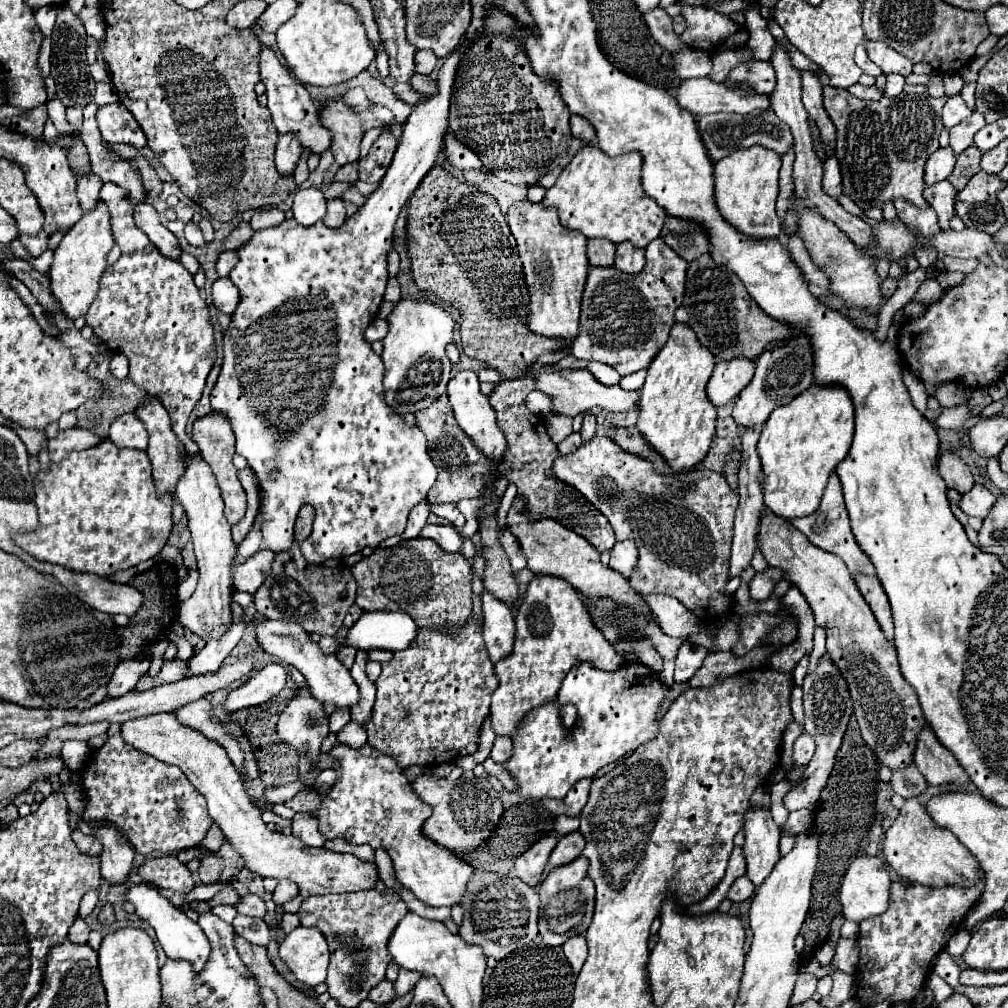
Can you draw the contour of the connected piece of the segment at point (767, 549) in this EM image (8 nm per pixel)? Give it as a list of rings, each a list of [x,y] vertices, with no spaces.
[[[767,510],[765,518],[761,518],[761,534],[757,536],[757,542],[759,542],[759,548],[765,556],[765,560],[769,562],[769,566],[779,566],[787,574],[787,580],[793,582],[801,590],[801,594],[807,598],[817,626],[825,628],[827,654],[833,658],[833,662],[837,662],[841,674],[845,676],[845,680],[849,684],[851,698],[853,698],[853,714],[859,722],[861,736],[863,736],[865,744],[869,748],[873,748],[877,760],[881,764],[889,766],[891,770],[903,768],[905,764],[913,762],[913,746],[915,746],[915,740],[917,740],[921,726],[925,724],[917,694],[905,682],[905,678],[899,670],[895,646],[893,646],[893,642],[883,638],[881,628],[877,626],[877,620],[873,618],[873,612],[869,610],[869,604],[861,596],[861,592],[859,592],[855,580],[851,578],[851,572],[847,570],[845,562],[841,562],[841,558],[837,558],[835,554],[819,550],[801,532],[797,532],[789,520],[775,516],[771,510]]]

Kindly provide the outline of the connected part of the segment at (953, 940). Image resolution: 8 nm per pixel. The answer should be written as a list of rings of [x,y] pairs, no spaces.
[[[959,930],[959,932],[955,932],[955,934],[949,938],[945,950],[947,950],[951,956],[961,956],[961,954],[965,952],[969,940],[971,940],[971,934],[965,932],[965,930]]]

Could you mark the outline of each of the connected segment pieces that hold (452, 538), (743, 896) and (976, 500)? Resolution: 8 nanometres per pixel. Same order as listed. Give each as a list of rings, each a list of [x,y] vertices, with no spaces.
[[[427,524],[427,526],[421,530],[421,536],[435,540],[435,542],[437,542],[443,550],[447,550],[447,552],[459,552],[461,540],[459,540],[459,534],[455,532],[453,526]]]
[[[739,876],[739,878],[733,882],[727,898],[729,898],[731,902],[743,902],[743,900],[747,900],[751,894],[753,894],[753,884],[751,884],[745,876]]]
[[[975,484],[967,494],[963,494],[959,508],[967,514],[967,516],[977,516],[977,518],[985,518],[989,514],[989,510],[995,504],[995,496],[981,484]]]

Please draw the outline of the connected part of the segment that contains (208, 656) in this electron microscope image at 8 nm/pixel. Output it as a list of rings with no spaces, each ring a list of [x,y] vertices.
[[[231,586],[231,622],[225,630],[225,634],[221,638],[215,638],[215,640],[209,640],[207,646],[191,656],[189,660],[189,668],[191,668],[191,674],[207,674],[207,672],[215,672],[221,662],[225,660],[225,656],[235,648],[235,644],[241,640],[243,636],[243,630],[245,630],[245,622],[243,622],[243,608],[233,602],[233,594],[235,594],[235,586]]]

